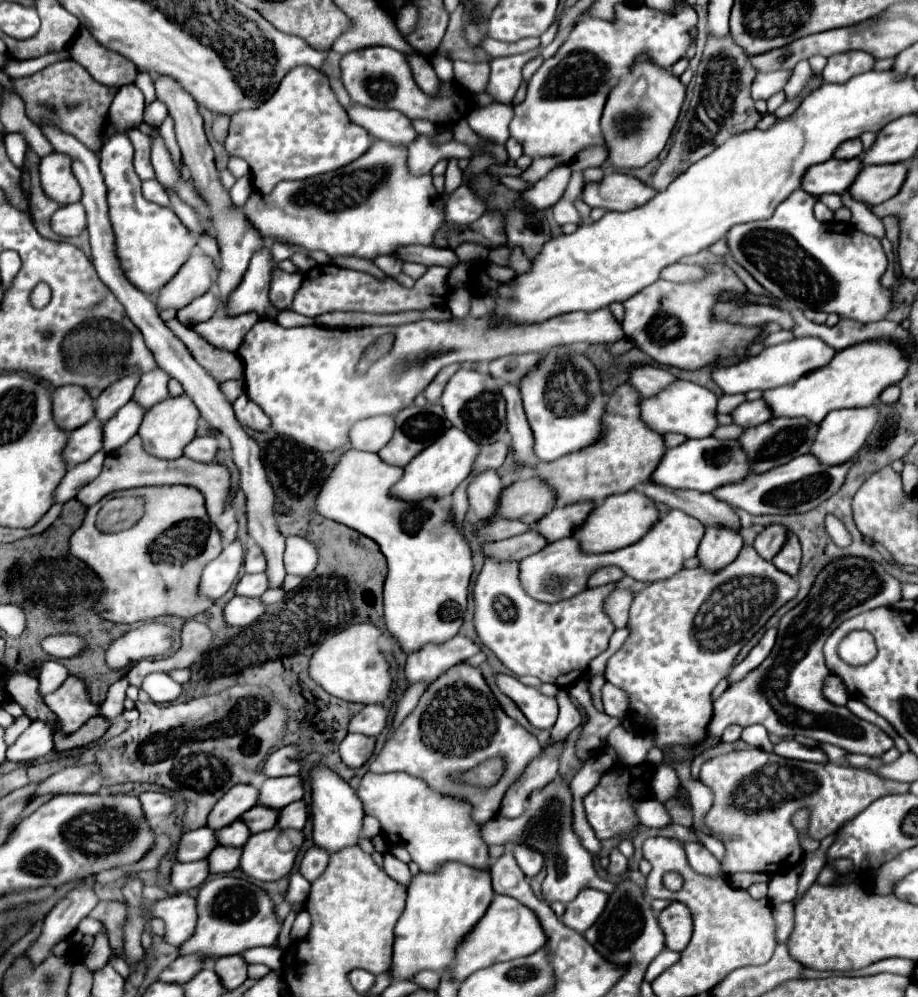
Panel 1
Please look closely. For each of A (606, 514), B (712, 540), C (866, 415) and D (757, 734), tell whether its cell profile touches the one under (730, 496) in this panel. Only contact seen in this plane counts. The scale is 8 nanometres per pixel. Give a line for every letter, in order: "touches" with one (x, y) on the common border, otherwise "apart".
A: apart
B: apart
C: touches (826, 462)
D: apart

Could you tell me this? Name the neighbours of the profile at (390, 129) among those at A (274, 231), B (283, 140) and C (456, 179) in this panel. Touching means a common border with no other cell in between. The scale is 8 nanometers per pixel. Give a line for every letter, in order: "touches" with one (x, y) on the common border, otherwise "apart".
A: touches (389, 141)
B: touches (357, 123)
C: apart

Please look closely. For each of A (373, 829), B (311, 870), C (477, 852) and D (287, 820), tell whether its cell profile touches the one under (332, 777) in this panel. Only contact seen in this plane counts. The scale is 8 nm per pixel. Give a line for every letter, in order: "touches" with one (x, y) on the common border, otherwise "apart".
A: touches (362, 826)
B: touches (322, 849)
C: touches (361, 802)
D: touches (309, 812)

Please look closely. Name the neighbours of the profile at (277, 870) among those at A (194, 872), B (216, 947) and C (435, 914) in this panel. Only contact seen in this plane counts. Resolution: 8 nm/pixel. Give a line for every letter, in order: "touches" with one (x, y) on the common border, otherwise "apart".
A: apart
B: touches (253, 881)
C: apart

